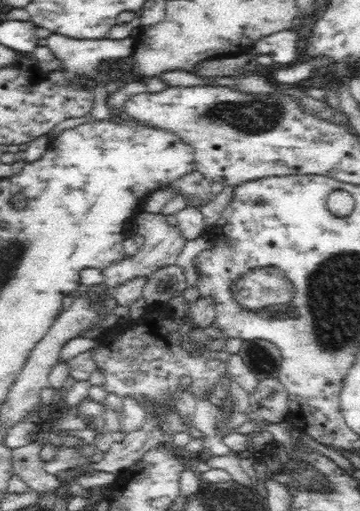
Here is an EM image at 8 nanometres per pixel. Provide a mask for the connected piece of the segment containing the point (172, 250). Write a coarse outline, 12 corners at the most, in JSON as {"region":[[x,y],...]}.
{"region":[[161,213],[134,220],[145,238],[132,257],[101,269],[110,290],[176,265],[188,242]]}

